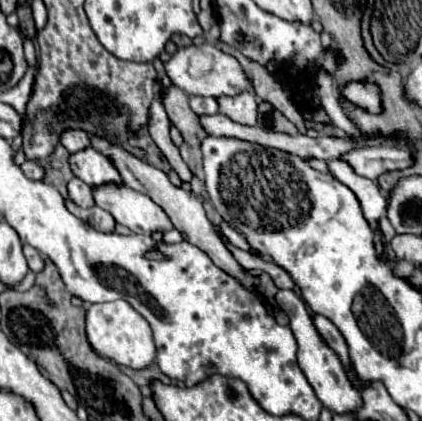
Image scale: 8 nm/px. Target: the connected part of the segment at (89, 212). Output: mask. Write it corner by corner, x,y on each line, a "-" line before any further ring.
65,198
65,206
71,214
75,214
77,218
81,218
83,222
89,222
89,226
93,226
99,232
113,232
115,230
115,218
111,214
107,214
107,210
99,208
99,206
91,206
91,208
79,208
71,198

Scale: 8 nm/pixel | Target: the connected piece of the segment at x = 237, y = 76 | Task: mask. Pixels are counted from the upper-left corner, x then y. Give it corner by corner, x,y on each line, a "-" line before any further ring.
205,42
201,46
179,48
171,56
171,60
165,64
165,70
171,78
171,82
191,96
219,98
219,96
237,96
241,92
253,92
251,80
245,74
245,70
241,68
241,64
233,56
219,50
215,44

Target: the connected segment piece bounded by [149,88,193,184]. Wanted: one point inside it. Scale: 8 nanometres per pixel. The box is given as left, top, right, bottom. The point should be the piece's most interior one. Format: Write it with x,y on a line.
159,129

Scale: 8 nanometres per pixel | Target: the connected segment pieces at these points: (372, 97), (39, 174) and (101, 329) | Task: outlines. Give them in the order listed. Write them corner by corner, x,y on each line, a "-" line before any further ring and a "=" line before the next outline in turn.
351,80
345,82
339,88
339,96
347,102
351,102
353,106
357,106
363,112
369,114
381,114
383,112
383,96
381,90
375,82
359,82
359,80
=
27,160
23,166
21,166
23,174
31,180
45,180
45,168
39,164
39,162
31,162
=
123,300
93,304
87,310
87,340
99,356
117,366
127,366
133,370
143,370
151,366
157,356
149,322
139,312
135,312
129,302

